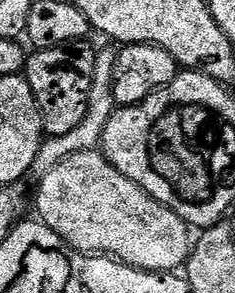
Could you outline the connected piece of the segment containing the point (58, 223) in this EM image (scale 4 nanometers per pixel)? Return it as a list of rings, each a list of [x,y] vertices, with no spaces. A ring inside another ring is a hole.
[[[99,150],[83,151],[70,155],[58,165],[43,172],[40,188],[36,191],[36,211],[39,222],[44,223],[58,237],[62,237],[75,251],[99,253],[105,257],[119,259],[127,267],[137,267],[139,271],[159,271],[176,273],[187,264],[190,254],[190,228],[166,205],[154,201],[134,181],[122,177],[114,165]]]

